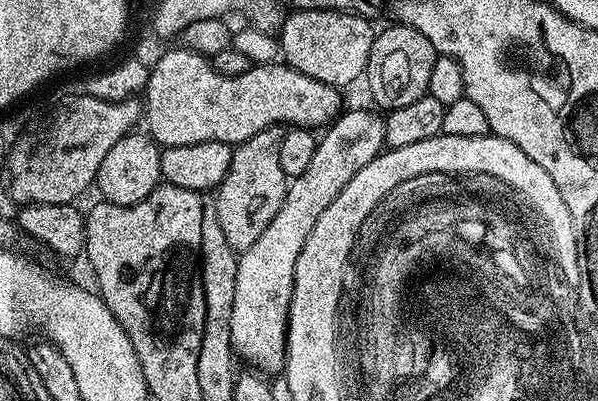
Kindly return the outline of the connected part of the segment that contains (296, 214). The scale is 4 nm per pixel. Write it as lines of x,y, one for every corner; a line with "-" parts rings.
343,110
321,132
308,169
289,180
284,205
280,205
280,213
272,217
272,225
256,237
247,251
238,255
230,345
239,360
242,358
259,373
281,372
286,366
286,330
290,324
296,257
300,257
300,249
304,249
312,225
320,221
320,213
332,205
336,193
340,193
340,189
344,189
344,185
348,185
348,181
352,181
352,177
386,147
386,120
374,111

